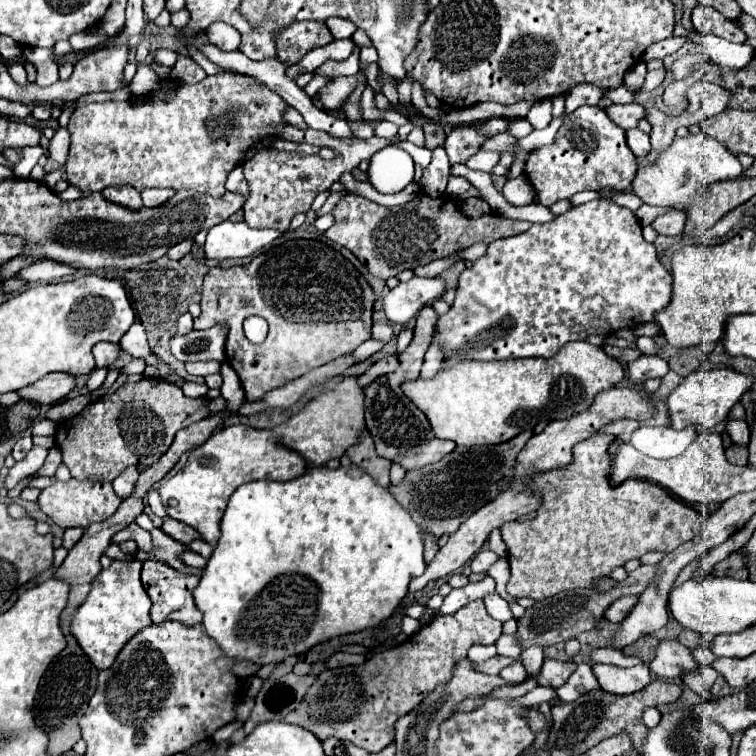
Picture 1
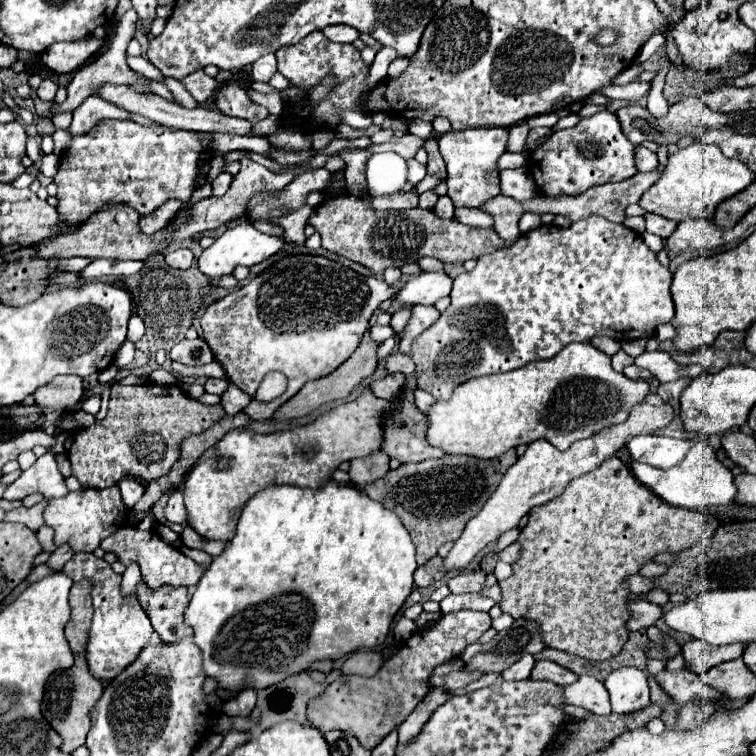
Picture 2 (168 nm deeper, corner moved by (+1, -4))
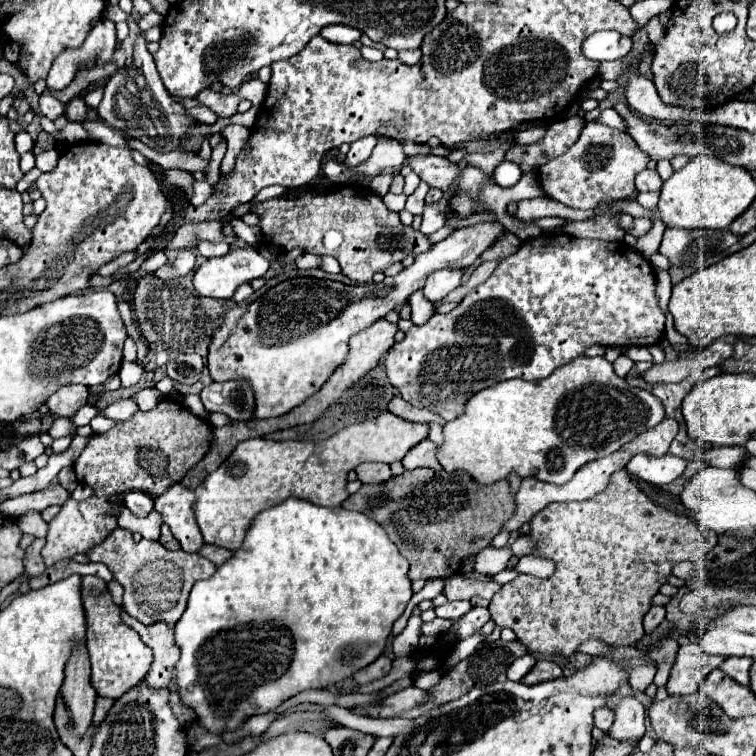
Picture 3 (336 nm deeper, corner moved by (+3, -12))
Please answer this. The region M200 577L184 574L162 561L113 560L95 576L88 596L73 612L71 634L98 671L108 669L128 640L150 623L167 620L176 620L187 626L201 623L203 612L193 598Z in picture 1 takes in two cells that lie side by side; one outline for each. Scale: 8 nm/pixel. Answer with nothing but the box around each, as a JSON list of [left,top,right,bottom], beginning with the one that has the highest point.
[[71,559,152,671],[141,561,203,626]]

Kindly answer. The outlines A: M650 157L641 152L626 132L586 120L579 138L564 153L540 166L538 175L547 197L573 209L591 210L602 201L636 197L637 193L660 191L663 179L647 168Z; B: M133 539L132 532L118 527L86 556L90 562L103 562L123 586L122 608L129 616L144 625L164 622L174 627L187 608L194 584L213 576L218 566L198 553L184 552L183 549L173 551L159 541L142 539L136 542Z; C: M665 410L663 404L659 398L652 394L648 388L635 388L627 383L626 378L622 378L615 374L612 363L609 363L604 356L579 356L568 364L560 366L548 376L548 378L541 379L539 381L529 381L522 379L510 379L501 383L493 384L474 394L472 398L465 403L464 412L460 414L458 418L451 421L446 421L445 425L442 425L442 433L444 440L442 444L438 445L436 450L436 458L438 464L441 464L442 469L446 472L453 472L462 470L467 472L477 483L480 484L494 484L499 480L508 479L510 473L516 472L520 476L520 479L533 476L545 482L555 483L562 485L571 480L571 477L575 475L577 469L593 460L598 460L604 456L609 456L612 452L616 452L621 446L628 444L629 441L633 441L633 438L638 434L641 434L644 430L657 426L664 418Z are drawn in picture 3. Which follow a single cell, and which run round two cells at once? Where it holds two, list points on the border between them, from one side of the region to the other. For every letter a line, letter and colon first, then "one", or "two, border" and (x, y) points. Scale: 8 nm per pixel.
A: two, border (646, 167), (633, 179), (637, 192)
B: one
C: one

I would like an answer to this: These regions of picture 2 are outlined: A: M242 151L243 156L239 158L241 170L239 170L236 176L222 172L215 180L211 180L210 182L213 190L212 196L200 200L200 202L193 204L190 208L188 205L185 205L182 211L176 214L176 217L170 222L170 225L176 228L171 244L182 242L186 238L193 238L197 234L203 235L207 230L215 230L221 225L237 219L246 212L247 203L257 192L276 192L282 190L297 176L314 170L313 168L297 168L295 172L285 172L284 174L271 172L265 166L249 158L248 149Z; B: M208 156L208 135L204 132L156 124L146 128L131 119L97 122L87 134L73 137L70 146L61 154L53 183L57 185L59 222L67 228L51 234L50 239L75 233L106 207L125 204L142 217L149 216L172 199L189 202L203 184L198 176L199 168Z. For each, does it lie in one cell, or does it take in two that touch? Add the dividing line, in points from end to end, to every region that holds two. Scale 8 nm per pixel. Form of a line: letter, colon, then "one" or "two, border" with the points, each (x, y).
A: two, border (234, 176), (228, 189), (222, 195), (212, 196)
B: one

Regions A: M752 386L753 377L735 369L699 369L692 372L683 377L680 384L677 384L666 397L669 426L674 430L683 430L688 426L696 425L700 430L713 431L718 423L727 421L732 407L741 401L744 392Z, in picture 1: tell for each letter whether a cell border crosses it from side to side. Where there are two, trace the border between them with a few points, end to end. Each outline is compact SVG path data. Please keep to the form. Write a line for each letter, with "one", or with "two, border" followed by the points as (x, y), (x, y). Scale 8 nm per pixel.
A: one

